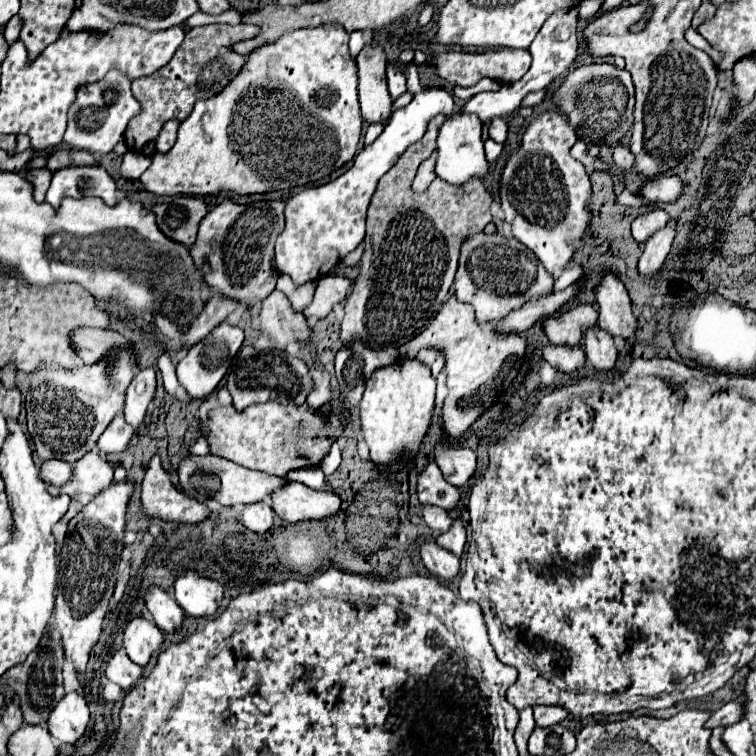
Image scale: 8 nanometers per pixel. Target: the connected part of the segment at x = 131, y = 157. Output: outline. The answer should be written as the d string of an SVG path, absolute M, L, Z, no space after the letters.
M126 152L124 154L124 160L122 160L122 166L120 166L120 174L124 178L130 178L130 180L138 180L150 166L150 158L144 156L144 154L132 154L132 152Z

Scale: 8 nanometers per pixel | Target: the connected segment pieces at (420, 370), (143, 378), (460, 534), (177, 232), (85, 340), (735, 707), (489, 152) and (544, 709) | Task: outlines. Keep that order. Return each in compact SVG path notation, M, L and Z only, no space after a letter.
M398 360L390 366L378 368L366 382L360 402L360 422L364 440L374 464L394 464L404 452L408 460L414 458L418 446L430 426L430 412L434 408L436 382L426 364L414 360Z
M142 368L134 380L130 382L126 390L126 402L124 402L124 416L126 422L134 428L138 428L144 420L146 408L152 402L156 392L156 374L154 368Z
M456 518L450 526L448 532L436 536L436 544L454 552L458 558L462 556L462 550L464 550L464 544L466 544L466 530L464 530L464 524L460 518Z
M174 196L170 202L152 206L158 228L174 242L192 246L196 240L198 224L208 212L206 204L194 196Z
M74 328L72 346L74 346L74 352L78 352L78 356L84 360L84 364L96 364L114 346L128 348L128 340L114 330Z
M740 696L738 700L732 700L728 704L724 704L722 708L718 708L716 712L710 714L708 722L704 724L706 728L716 728L716 726L730 726L730 724L736 724L736 720L742 718L742 698Z
M490 138L484 142L484 152L486 152L488 162L496 162L496 158L502 154L502 150L504 150L504 144L498 144L498 142L490 140Z
M534 706L532 710L536 726L554 726L568 716L568 710L564 706Z

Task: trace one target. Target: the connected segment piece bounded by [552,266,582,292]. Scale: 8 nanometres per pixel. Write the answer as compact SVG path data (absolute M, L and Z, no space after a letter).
M568 266L568 268L558 276L558 278L554 278L552 292L558 292L558 290L568 288L568 286L574 284L580 276L582 276L582 268L580 268L580 266Z

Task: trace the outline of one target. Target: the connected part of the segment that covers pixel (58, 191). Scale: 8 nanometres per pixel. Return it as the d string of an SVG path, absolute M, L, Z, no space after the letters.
M82 166L82 168L62 168L52 176L52 184L46 192L46 202L52 204L52 208L60 206L62 198L88 198L88 196L96 196L102 198L108 206L118 204L122 198L122 192L116 188L116 182L112 180L112 176L102 168L102 166Z

